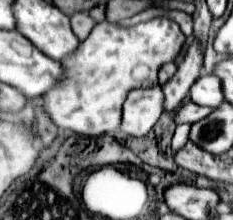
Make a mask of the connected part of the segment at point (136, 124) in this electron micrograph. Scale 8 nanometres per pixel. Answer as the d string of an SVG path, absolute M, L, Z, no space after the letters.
M161 86L147 90L131 90L123 104L123 120L119 130L133 138L145 136L155 126L163 112L161 102L163 102Z

